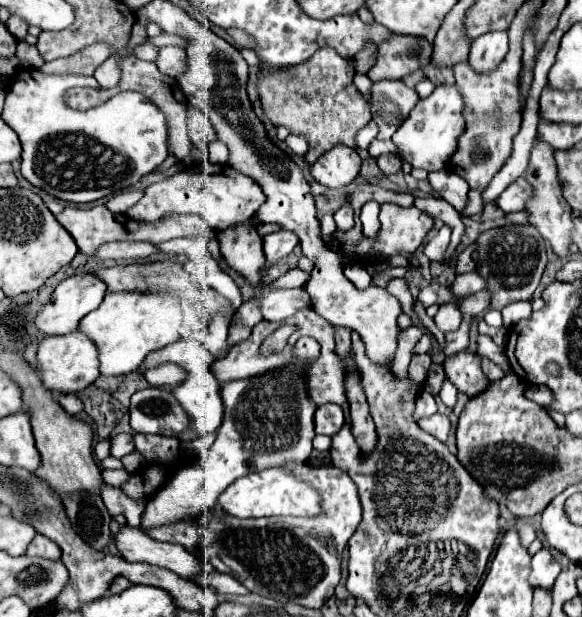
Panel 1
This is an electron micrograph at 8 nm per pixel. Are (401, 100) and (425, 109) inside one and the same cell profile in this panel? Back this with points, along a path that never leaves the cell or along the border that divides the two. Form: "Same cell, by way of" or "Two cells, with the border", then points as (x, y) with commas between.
Two cells, with the border (392, 139), (396, 130), (400, 128), (404, 120), (408, 119), (408, 116), (421, 99)

